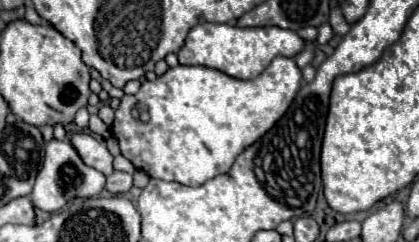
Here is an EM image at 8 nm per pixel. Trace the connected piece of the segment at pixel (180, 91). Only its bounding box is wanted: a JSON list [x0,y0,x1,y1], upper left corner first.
[111,57,301,185]

